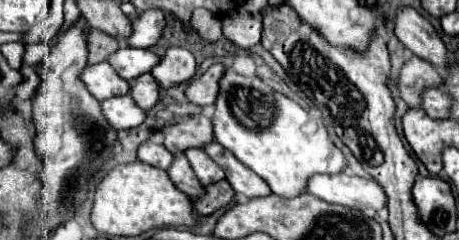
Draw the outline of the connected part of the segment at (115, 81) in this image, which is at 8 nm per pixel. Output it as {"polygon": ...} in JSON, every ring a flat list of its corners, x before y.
{"polygon":[[99,62,93,66,87,64,81,70,79,78,97,100,105,100,129,92,129,82,123,80,107,62]]}

